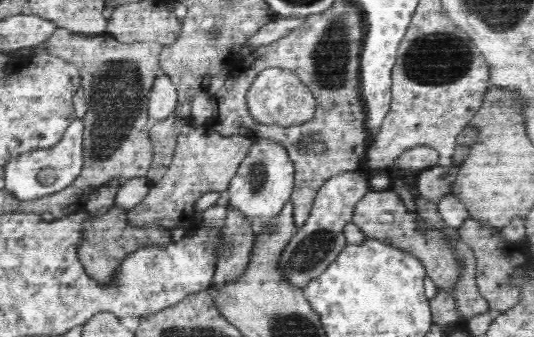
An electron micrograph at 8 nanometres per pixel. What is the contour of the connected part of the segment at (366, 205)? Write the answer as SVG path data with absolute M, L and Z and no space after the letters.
M392 188L373 191L370 190L358 203L352 212L354 222L368 238L380 240L400 248L420 259L427 271L427 276L432 279L437 288L454 291L454 285L459 276L459 257L449 247L449 237L431 227L402 203L402 198Z

